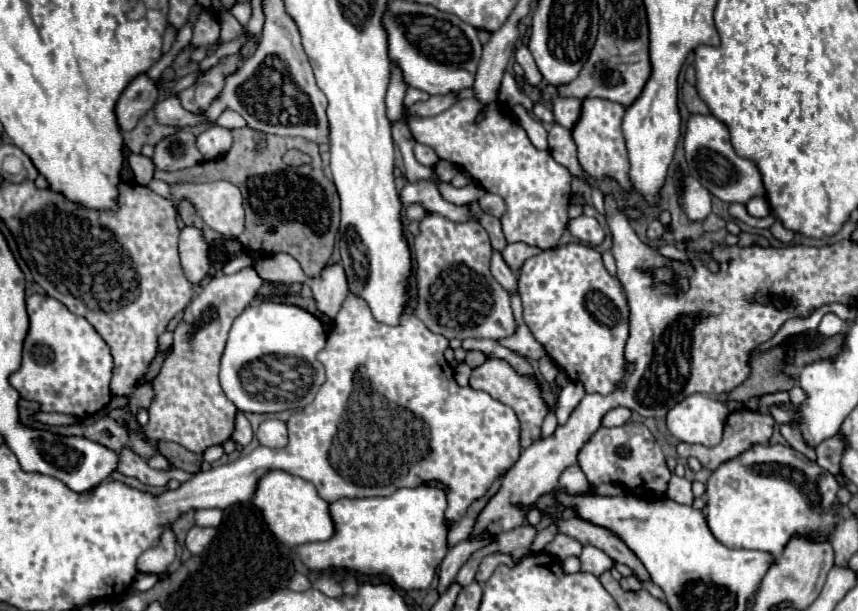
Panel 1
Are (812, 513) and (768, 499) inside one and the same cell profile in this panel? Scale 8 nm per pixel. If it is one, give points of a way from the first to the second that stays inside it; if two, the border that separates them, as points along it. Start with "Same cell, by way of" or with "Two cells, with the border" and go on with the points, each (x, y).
Same cell, by way of (789, 495)

